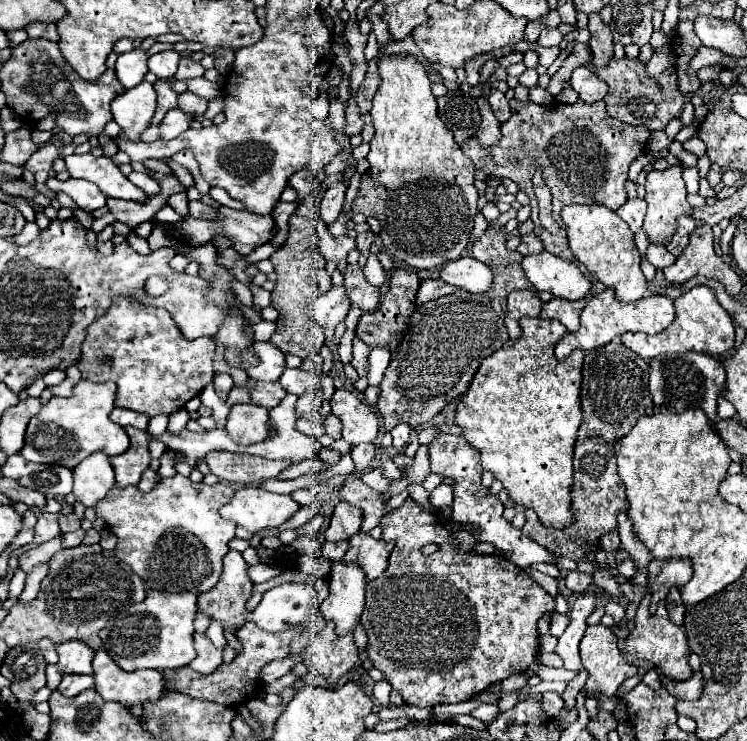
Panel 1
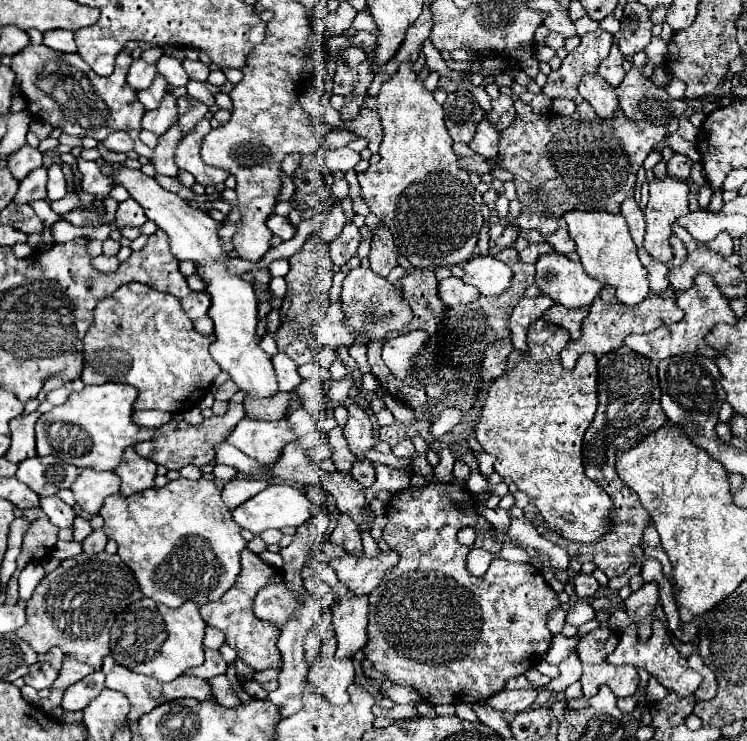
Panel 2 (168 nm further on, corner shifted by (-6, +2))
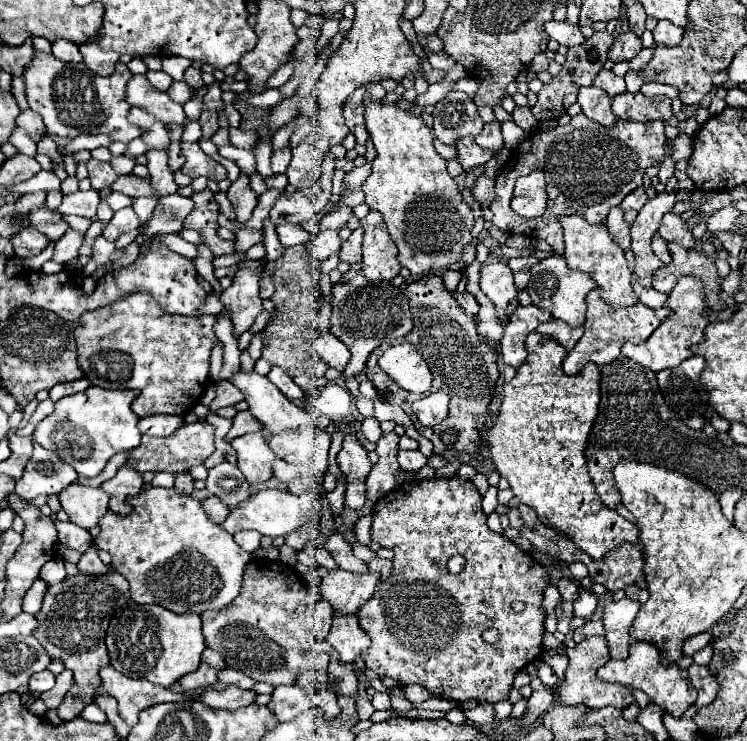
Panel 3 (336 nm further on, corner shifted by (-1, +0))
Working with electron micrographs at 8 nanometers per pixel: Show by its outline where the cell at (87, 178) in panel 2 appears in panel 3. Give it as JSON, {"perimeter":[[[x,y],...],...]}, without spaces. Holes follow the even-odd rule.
{"perimeter":[[[101,199],[99,207],[97,207],[97,221],[99,221],[99,223],[105,227],[105,225],[111,221],[111,217],[113,217],[111,207],[107,205],[107,201],[105,201],[105,199]]]}

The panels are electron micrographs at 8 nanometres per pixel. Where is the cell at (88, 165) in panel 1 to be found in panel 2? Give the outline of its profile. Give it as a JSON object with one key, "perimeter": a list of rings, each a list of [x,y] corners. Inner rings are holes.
{"perimeter":[[[110,163],[106,165],[112,167],[112,183],[126,187],[132,199],[136,199],[146,217],[154,221],[168,237],[170,237],[170,249],[176,255],[176,259],[184,261],[190,259],[198,269],[198,277],[206,283],[206,293],[210,295],[210,309],[208,317],[214,321],[214,335],[216,341],[210,345],[210,355],[212,359],[230,373],[230,379],[244,389],[248,395],[256,397],[272,397],[278,391],[276,375],[274,375],[274,365],[268,353],[260,349],[260,341],[256,337],[256,325],[258,325],[258,303],[256,303],[256,293],[248,281],[244,281],[240,275],[232,273],[228,269],[230,253],[224,249],[222,239],[218,237],[218,221],[214,221],[208,213],[192,209],[186,201],[182,201],[178,195],[164,191],[156,179],[144,175],[142,171],[132,171],[126,165],[120,163]]]}

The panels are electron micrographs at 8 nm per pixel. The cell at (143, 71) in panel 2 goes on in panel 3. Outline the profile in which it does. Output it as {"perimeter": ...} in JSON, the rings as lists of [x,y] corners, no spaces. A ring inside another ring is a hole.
{"perimeter":[[[135,75],[127,83],[127,103],[131,107],[139,107],[147,111],[149,115],[153,115],[157,121],[165,125],[169,123],[185,125],[185,119],[187,119],[183,113],[183,107],[175,105],[166,92],[153,89],[145,75]]]}

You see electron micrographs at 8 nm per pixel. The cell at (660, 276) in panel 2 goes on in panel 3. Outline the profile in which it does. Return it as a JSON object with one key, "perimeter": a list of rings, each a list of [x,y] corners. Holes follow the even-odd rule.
{"perimeter":[[[633,281],[633,289],[635,289],[639,301],[641,301],[643,305],[651,307],[651,309],[659,309],[659,307],[663,307],[663,303],[667,301],[667,295],[663,295],[663,293],[659,293],[659,291],[655,291],[655,289],[645,289],[645,287],[639,285],[637,281]]]}

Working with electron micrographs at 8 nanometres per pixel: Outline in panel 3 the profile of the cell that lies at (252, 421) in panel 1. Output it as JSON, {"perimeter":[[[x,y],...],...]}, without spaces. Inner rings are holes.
{"perimeter":[[[261,431],[233,439],[231,447],[237,451],[237,467],[249,483],[263,483],[273,477],[271,465],[277,455],[271,451],[267,437]]]}

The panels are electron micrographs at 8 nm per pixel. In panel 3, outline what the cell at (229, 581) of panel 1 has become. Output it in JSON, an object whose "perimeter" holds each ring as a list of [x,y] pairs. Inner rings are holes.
{"perimeter":[[[253,559],[243,573],[239,597],[223,613],[201,615],[205,643],[223,655],[227,667],[239,669],[255,681],[269,683],[271,687],[293,685],[313,661],[313,643],[297,629],[301,627],[301,617],[317,599],[319,587],[305,583],[285,563]]]}

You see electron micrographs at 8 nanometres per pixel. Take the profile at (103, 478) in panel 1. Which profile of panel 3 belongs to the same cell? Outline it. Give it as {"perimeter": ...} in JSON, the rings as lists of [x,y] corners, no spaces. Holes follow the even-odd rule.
{"perimeter":[[[69,485],[59,493],[61,507],[69,515],[69,521],[83,527],[91,529],[99,523],[99,519],[107,513],[107,493],[97,487],[83,487],[83,485]]]}

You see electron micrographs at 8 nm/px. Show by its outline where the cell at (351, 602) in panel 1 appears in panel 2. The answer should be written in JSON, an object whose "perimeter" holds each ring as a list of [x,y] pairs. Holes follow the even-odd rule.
{"perimeter":[[[344,595],[332,605],[332,625],[338,639],[336,657],[352,657],[368,641],[368,595]]]}

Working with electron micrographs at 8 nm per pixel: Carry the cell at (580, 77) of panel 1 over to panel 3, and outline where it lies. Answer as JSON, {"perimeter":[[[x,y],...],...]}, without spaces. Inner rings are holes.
{"perimeter":[[[591,85],[579,89],[579,105],[589,119],[603,127],[611,127],[617,121],[611,113],[611,97],[607,97],[607,93],[603,93],[599,87]]]}

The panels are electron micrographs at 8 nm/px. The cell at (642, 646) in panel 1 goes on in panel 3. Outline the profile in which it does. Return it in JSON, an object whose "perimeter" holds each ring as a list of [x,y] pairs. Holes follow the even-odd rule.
{"perimeter":[[[633,643],[629,647],[629,657],[623,661],[615,661],[609,659],[603,667],[599,667],[597,677],[601,681],[609,681],[609,683],[619,683],[619,685],[627,685],[633,689],[641,689],[649,695],[651,703],[659,705],[663,711],[667,711],[669,715],[673,715],[675,719],[679,719],[683,715],[683,711],[687,707],[691,707],[697,699],[697,691],[689,681],[689,675],[685,669],[677,667],[677,665],[669,665],[663,667],[661,665],[661,653],[659,649],[655,649],[651,643]]]}

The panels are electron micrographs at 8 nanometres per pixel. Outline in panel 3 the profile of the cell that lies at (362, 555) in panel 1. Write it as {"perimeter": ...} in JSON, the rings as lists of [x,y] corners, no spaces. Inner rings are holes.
{"perimeter":[[[333,569],[323,577],[321,597],[331,603],[335,613],[351,615],[359,613],[361,605],[373,597],[373,589],[379,583],[379,573],[349,573]]]}

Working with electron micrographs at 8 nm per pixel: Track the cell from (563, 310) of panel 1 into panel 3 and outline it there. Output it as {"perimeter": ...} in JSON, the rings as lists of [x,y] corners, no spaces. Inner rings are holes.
{"perimeter":[[[551,319],[551,321],[543,323],[543,325],[539,325],[537,333],[541,333],[541,335],[545,335],[545,337],[557,341],[557,343],[561,343],[567,351],[571,351],[577,345],[577,341],[581,339],[583,327],[571,329],[567,323],[563,323],[559,319]]]}

